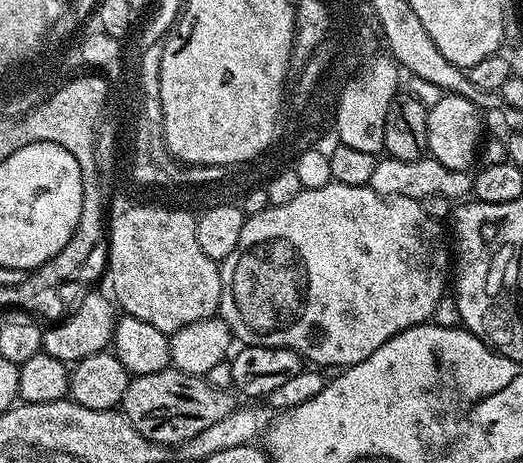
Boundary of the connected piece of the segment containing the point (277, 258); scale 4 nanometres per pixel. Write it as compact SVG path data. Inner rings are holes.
M333 181L332 184L326 187L318 187L317 189L301 189L298 195L294 195L294 199L290 199L290 203L282 203L281 205L269 205L267 209L263 209L258 215L248 217L242 227L242 235L238 235L238 247L234 247L234 251L230 251L230 255L226 255L224 261L219 262L220 278L222 285L220 286L220 312L219 317L225 321L230 327L233 338L241 346L245 345L261 345L262 347L282 347L289 349L298 354L305 362L313 361L316 365L336 365L335 367L347 367L362 363L370 355L374 355L374 351L378 351L378 347L382 347L382 343L386 343L390 339L394 339L394 335L398 335L402 331L406 331L415 325L422 325L433 320L438 303L446 296L447 287L450 285L450 245L444 242L444 233L446 237L446 229L439 220L430 218L420 206L420 202L410 199L409 197L394 197L385 199L379 197L378 194L369 189L367 185L347 185L346 183L338 183Z

